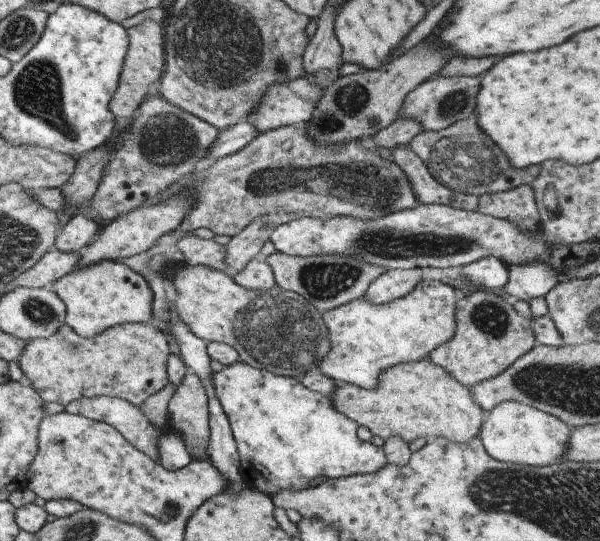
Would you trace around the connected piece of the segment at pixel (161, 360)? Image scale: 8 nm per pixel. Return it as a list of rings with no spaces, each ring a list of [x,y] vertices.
[[[64,322],[52,336],[27,341],[16,361],[22,374],[45,402],[57,402],[65,407],[76,399],[104,395],[118,397],[140,406],[148,396],[162,390],[169,383],[166,361],[170,351],[165,334],[152,322],[112,325],[89,339],[76,334]]]

